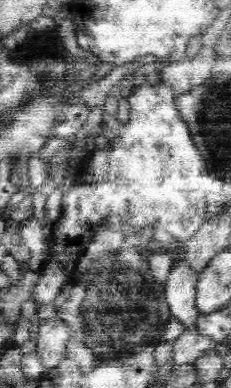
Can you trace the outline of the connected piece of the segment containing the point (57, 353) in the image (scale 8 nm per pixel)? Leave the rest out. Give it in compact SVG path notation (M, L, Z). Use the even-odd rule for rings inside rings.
M57 318L50 322L41 321L35 353L46 370L57 367L57 364L63 360L67 338L67 327Z

